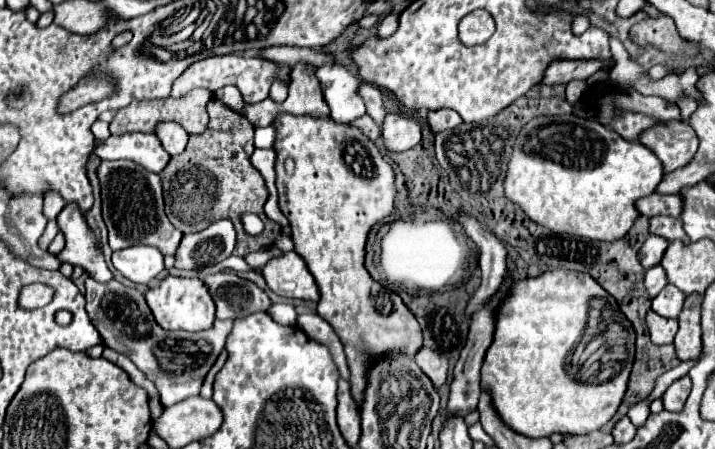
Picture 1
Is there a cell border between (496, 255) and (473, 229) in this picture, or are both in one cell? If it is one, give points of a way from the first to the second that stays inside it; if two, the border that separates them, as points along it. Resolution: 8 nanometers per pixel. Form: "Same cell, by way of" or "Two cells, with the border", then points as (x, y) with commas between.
Same cell, by way of (496, 253)

